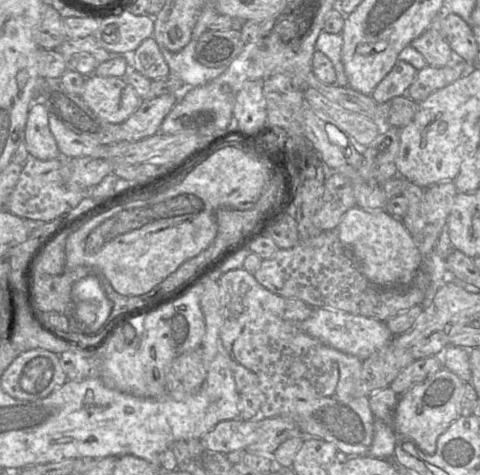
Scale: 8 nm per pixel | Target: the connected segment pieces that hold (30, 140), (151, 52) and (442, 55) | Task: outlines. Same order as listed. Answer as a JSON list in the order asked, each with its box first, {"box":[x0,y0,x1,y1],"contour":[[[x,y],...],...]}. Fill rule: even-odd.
[{"box":[24,105,61,161],"contour":[[[31,105],[24,131],[24,142],[30,157],[43,161],[61,157],[49,127],[49,112],[45,105]]]},{"box":[129,37,170,80],"contour":[[[153,37],[145,39],[129,58],[130,69],[135,69],[150,80],[170,74],[169,66]]]},{"box":[410,28,453,67],"contour":[[[428,28],[419,37],[411,41],[410,46],[420,52],[427,65],[443,67],[453,61],[453,51],[440,32]]]}]

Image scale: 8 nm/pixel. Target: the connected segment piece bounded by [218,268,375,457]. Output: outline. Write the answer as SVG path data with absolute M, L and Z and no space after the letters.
M245 269L222 274L218 284L222 292L223 317L220 336L231 359L237 391L240 393L245 387L257 387L265 394L266 400L259 411L261 417L289 418L298 425L304 436L331 442L350 457L368 455L373 441L375 417L369 397L353 397L353 387L360 377L362 361L302 332L300 324L312 314L314 308L301 300L270 292Z

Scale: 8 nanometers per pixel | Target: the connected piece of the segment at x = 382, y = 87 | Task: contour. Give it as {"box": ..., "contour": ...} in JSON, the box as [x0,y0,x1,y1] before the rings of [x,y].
{"box":[371,60,418,104],"contour":[[[397,60],[391,71],[381,80],[371,93],[377,104],[385,103],[406,94],[418,70],[408,62]]]}

